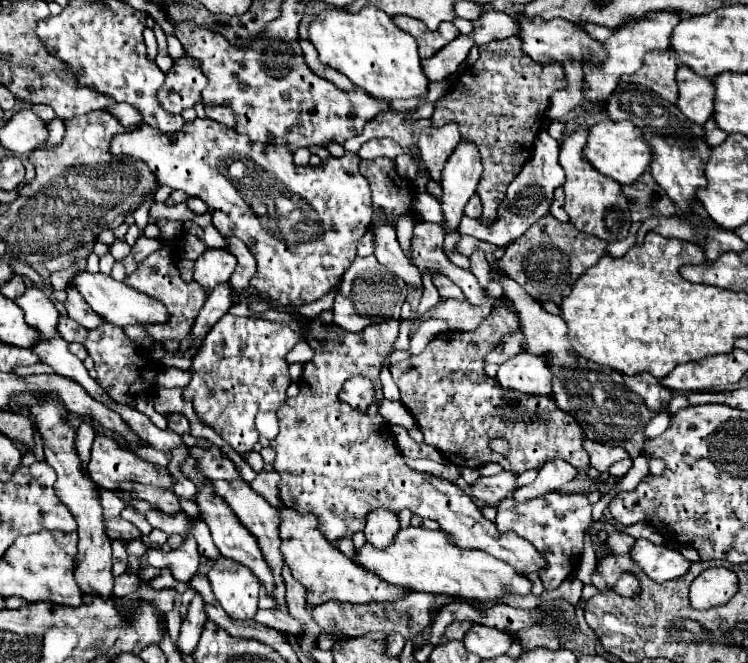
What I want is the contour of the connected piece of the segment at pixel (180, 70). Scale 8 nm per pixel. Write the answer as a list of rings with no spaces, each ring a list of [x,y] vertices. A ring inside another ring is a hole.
[[[183,55],[167,73],[163,87],[159,89],[159,103],[169,113],[181,113],[201,101],[201,91],[207,79],[199,67],[199,61],[191,55]]]

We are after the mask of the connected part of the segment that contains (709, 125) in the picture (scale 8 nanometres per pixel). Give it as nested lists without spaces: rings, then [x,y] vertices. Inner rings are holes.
[[[711,117],[711,119],[705,123],[705,137],[707,137],[707,141],[715,147],[715,145],[719,145],[719,143],[727,137],[727,133],[725,133],[723,129],[719,129],[717,123],[715,123],[715,119]]]

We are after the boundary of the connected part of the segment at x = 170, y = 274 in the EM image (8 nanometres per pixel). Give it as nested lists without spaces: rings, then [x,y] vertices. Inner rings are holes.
[[[159,221],[157,227],[159,227],[159,231],[161,231],[161,237],[159,237],[161,247],[159,247],[155,253],[151,253],[147,259],[143,259],[143,261],[137,265],[137,269],[125,279],[125,283],[127,283],[129,287],[133,287],[133,289],[137,289],[137,291],[141,291],[141,293],[145,293],[145,295],[151,295],[153,299],[161,301],[161,303],[167,307],[167,311],[169,311],[169,319],[167,319],[165,323],[161,323],[161,325],[159,325],[159,323],[149,323],[149,325],[139,325],[139,327],[145,329],[145,333],[147,333],[155,343],[165,343],[165,341],[169,341],[169,339],[183,341],[183,339],[189,335],[191,325],[193,325],[193,321],[195,321],[195,317],[197,317],[199,309],[203,307],[203,303],[205,303],[205,299],[207,299],[209,293],[207,293],[199,283],[185,283],[185,281],[179,277],[179,269],[177,269],[177,265],[175,265],[177,249],[173,247],[173,239],[183,233],[183,223],[181,223],[181,221],[165,221],[165,223]]]

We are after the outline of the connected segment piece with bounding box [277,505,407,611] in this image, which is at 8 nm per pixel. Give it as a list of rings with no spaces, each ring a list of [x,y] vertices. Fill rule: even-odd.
[[[277,507],[281,515],[279,523],[279,537],[281,537],[281,553],[289,569],[293,571],[293,577],[307,587],[307,609],[321,605],[325,601],[349,601],[349,603],[371,603],[371,601],[397,601],[401,595],[407,593],[403,587],[393,587],[385,583],[383,579],[377,579],[373,571],[365,571],[363,567],[357,567],[353,559],[345,557],[335,545],[331,545],[325,535],[321,535],[317,527],[315,515],[301,515],[299,511],[293,511],[291,507]]]

